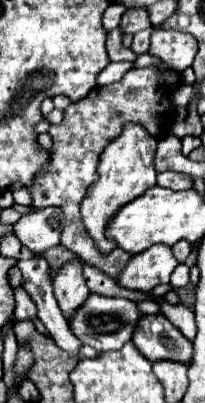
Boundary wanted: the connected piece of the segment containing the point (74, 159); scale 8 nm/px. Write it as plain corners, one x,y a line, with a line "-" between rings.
166,63
148,65
144,69
128,71
122,81
94,87
82,101
70,103
64,111
64,119
60,125
50,125
48,135
52,137
52,147
48,149
48,163
46,167
36,173
34,183
28,187
32,195
34,209
46,207
60,207
64,211
64,231
62,231
62,245
76,255
80,255
92,267
104,271
112,279
118,277
122,267
126,267
128,259
132,257
124,249
114,249
110,255
98,253
94,241
84,231
80,219
80,203
86,197
94,179
98,179
98,161
102,149
122,133
122,125
136,123
146,127
146,131
158,139
162,137
164,127
176,121
176,107
172,103
168,87
162,83
162,73
170,73
172,69

